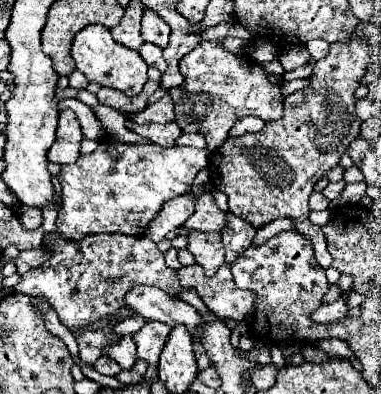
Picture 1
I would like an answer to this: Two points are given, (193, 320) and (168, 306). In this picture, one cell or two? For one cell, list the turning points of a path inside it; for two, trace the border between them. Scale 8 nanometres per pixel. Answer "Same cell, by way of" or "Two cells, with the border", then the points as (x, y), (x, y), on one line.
Same cell, by way of (181, 312)

